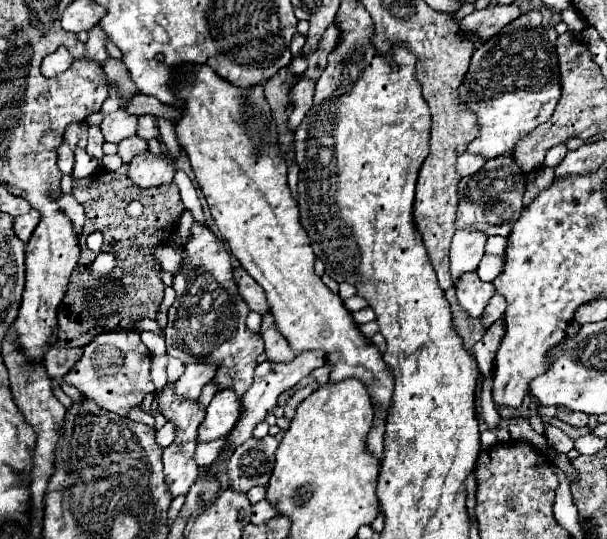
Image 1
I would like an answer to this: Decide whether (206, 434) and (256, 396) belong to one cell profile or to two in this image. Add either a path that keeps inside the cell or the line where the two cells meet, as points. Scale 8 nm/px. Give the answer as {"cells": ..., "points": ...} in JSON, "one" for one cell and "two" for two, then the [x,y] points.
{"cells":"two","points":[[228,436],[229,433],[234,429],[236,422],[238,422],[239,420],[239,417],[242,415],[242,396]]}

